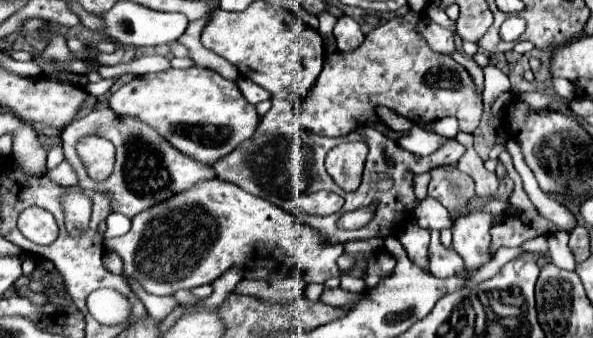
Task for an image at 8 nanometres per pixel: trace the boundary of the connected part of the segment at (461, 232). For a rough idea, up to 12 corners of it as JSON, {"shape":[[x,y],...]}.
{"shape":[[492,198],[484,208],[454,220],[452,248],[466,270],[494,258],[492,216],[506,202]]}

